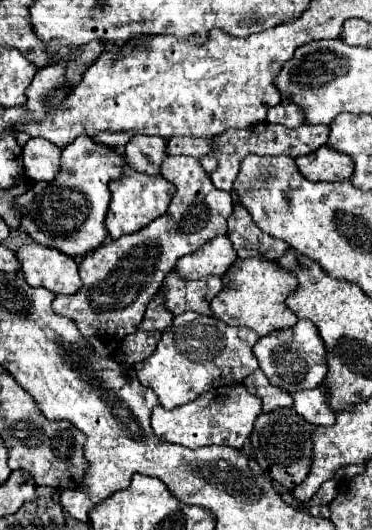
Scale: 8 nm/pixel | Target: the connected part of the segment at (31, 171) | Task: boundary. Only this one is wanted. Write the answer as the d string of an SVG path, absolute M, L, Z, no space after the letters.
M31 138L23 148L23 166L27 176L51 182L51 178L59 172L59 156L61 150L55 144L43 138Z

